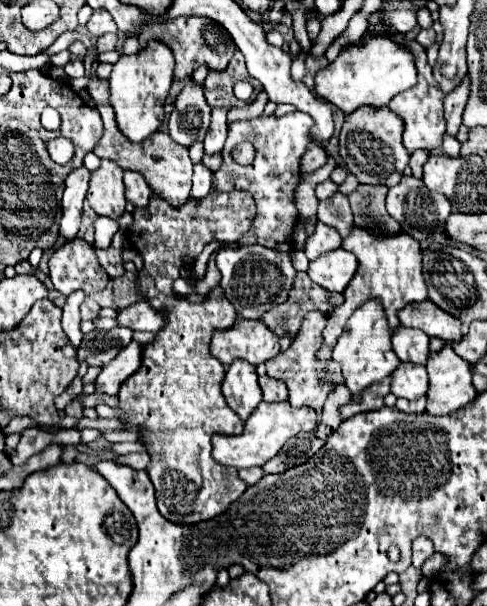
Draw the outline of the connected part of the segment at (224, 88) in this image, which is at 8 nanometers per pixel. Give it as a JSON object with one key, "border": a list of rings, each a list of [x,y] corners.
{"border":[[[235,52],[231,64],[223,72],[209,72],[205,78],[203,90],[205,100],[211,108],[231,108],[231,106],[247,106],[249,102],[241,102],[233,94],[233,84],[237,80],[247,80],[249,74],[245,70],[245,58],[241,58],[241,52]]]}

